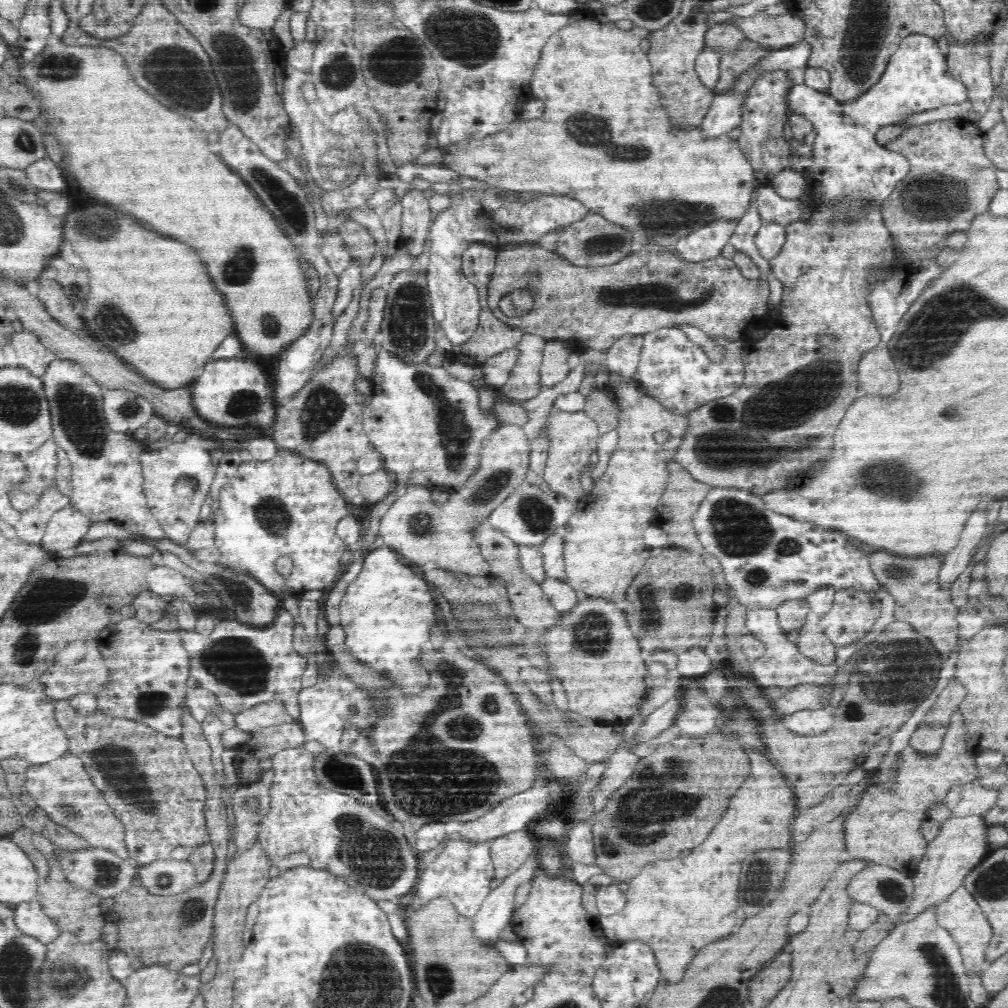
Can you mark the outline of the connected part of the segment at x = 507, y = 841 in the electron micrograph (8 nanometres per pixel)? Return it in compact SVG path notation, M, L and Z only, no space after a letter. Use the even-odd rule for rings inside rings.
M529 830L516 832L500 836L493 843L494 868L496 868L496 878L506 878L508 874L516 872L534 852L536 842ZM506 848L506 850L502 850Z

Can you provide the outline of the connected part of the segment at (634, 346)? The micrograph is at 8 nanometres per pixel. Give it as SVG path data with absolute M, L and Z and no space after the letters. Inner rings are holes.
M627 334L616 340L607 351L603 352L607 370L622 378L632 379L640 360L643 338L644 335Z

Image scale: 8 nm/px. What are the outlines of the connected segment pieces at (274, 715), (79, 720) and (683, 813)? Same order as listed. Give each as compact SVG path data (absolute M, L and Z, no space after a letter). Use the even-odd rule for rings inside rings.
M268 701L257 704L248 710L239 712L234 719L236 719L236 726L244 732L294 720L284 708L284 701Z
M68 700L56 702L54 718L68 736L70 752L74 756L80 756L86 772L92 776L92 782L104 794L106 802L124 824L126 828L124 840L130 858L138 860L140 864L148 864L154 860L170 858L170 852L176 846L196 848L210 843L206 820L204 820L204 800L206 800L204 780L198 776L194 766L188 764L190 760L181 738L168 738L164 733L158 734L156 730L150 730L150 726L142 722L114 718L104 712L82 716L68 704ZM198 778L200 778L200 786L198 786ZM182 798L192 798L192 802L200 800L198 838L160 840L162 832L166 830L168 814L174 816L174 812L182 804Z
M718 728L700 738L682 736L678 742L672 740L668 744L661 744L656 752L638 762L632 778L626 780L626 784L608 798L608 808L602 808L602 812L595 814L592 822L594 864L602 868L602 872L611 877L614 883L627 882L652 860L676 858L682 850L700 846L720 816L726 812L730 796L734 796L736 788L748 778L748 774L750 760L746 752L738 742L728 738Z

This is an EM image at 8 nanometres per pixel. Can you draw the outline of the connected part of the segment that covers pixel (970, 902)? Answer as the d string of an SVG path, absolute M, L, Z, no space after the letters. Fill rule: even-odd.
M958 888L948 900L938 904L935 908L939 926L950 932L954 943L958 944L964 966L966 966L966 972L968 974L982 973L986 970L990 962L985 959L985 954L988 944L992 940L993 932L980 906L976 904L974 896L966 888Z

